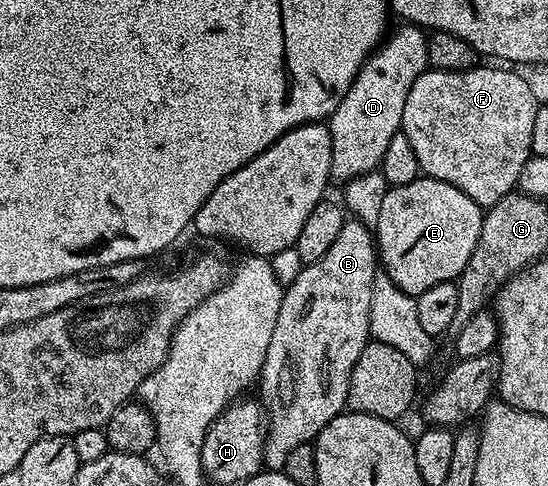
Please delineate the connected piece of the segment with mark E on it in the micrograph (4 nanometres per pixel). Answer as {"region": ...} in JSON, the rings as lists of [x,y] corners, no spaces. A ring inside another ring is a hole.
{"region":[[[418,178],[408,185],[388,187],[385,199],[381,202],[381,214],[373,226],[382,271],[401,290],[414,297],[429,290],[429,286],[437,286],[437,282],[458,281],[481,238],[483,213],[484,209],[473,202],[469,194],[457,190],[457,186],[449,186],[449,182]]]}

